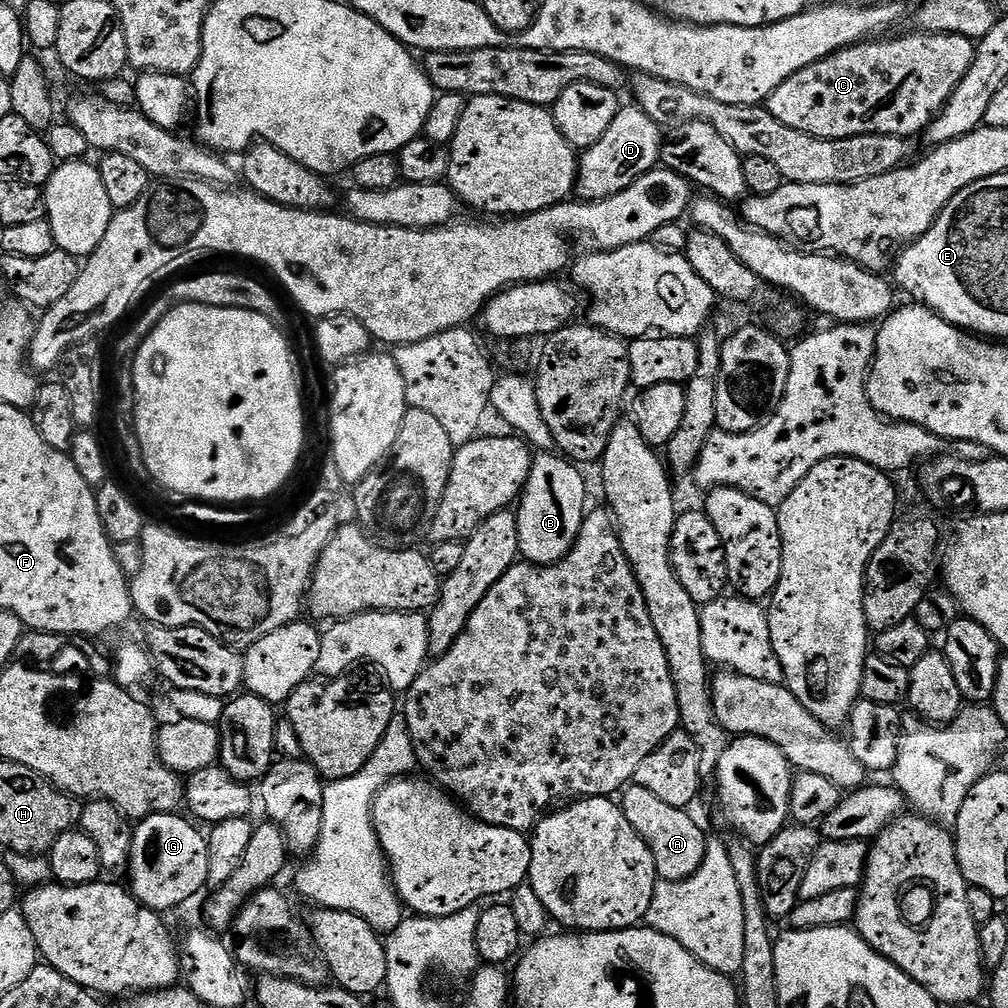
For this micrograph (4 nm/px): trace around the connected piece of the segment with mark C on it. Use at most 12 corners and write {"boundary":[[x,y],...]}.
{"boundary":[[958,34],[876,38],[767,98],[823,140],[913,138],[966,78]]}

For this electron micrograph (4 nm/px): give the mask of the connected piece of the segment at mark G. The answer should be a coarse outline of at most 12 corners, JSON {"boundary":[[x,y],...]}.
{"boundary":[[180,814],[132,829],[127,883],[154,912],[205,891],[208,841]]}

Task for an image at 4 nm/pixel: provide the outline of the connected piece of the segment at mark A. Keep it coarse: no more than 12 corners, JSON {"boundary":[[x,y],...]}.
{"boundary":[[635,782],[618,803],[659,879],[702,866],[709,837],[691,811]]}

